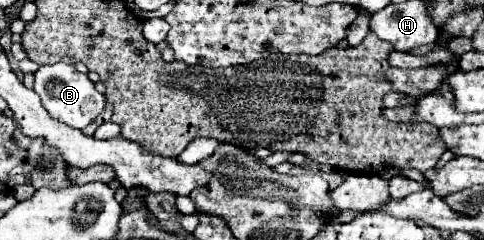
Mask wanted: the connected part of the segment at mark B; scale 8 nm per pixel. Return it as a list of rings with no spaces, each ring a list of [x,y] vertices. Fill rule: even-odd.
[[[65,62],[41,66],[35,72],[35,92],[41,96],[43,108],[55,120],[59,120],[71,128],[79,128],[79,130],[89,126],[105,108],[105,96],[95,90],[93,82],[85,74],[77,72],[71,64],[65,64]]]

